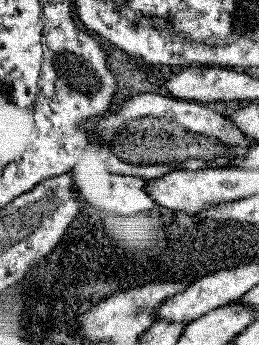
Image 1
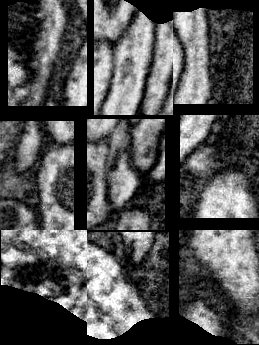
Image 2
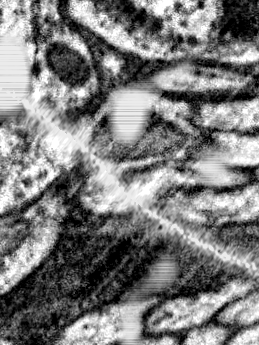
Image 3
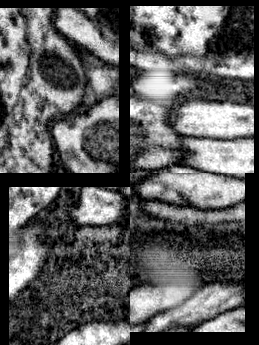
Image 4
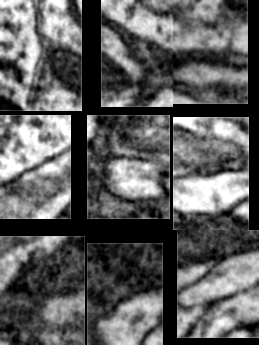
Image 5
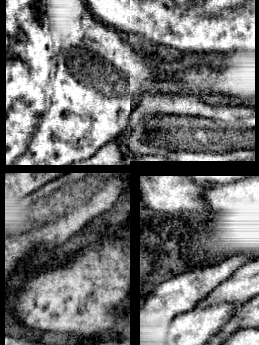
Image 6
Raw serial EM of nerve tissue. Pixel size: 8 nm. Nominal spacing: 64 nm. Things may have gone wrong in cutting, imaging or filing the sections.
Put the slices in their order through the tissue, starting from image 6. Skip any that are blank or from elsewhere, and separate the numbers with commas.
6, 5, 1, 3, 4, 2

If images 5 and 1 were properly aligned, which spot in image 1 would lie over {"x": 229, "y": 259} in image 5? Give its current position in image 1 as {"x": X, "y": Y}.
{"x": 225, "y": 266}

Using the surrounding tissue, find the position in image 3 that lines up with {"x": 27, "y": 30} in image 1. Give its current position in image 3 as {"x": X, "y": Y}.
{"x": 22, "y": 26}

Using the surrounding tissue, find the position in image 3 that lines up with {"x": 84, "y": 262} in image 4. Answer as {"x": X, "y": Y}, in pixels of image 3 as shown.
{"x": 81, "y": 252}

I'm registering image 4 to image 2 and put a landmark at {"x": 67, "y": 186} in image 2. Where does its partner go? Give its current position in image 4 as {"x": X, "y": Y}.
{"x": 103, "y": 131}

